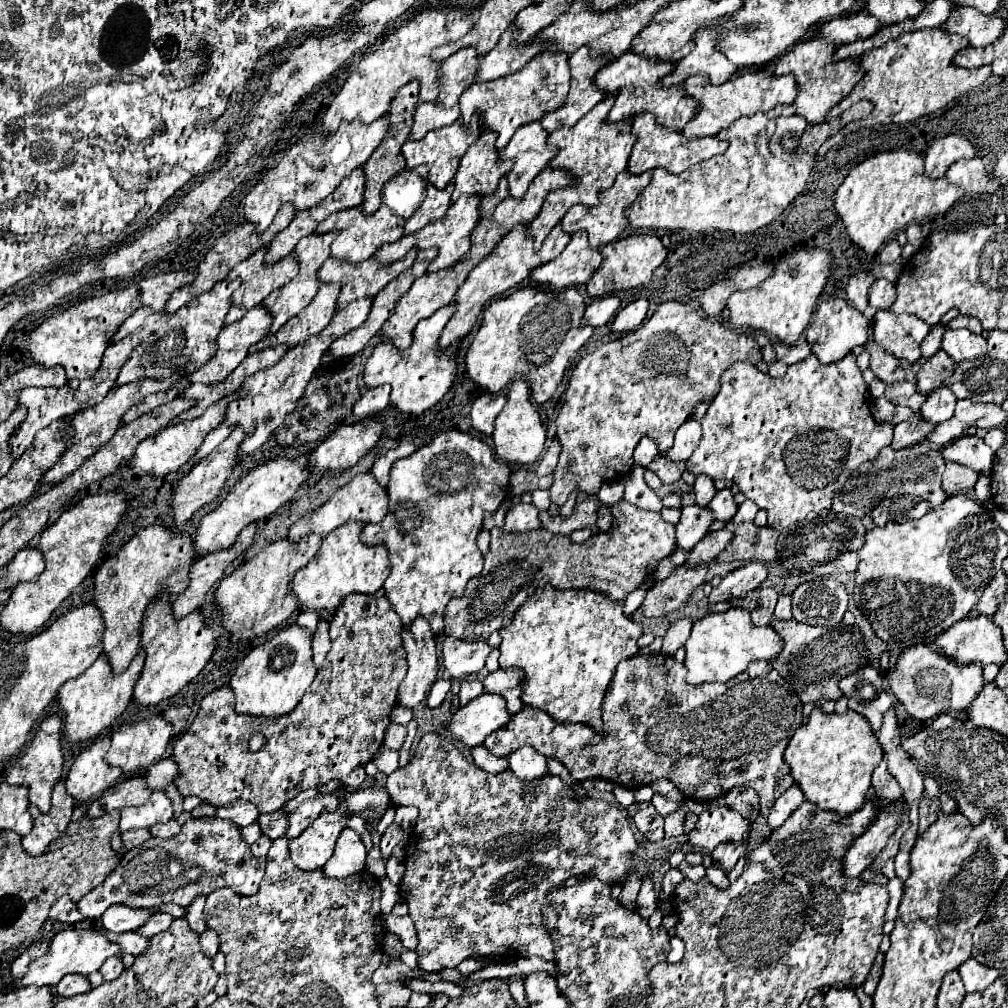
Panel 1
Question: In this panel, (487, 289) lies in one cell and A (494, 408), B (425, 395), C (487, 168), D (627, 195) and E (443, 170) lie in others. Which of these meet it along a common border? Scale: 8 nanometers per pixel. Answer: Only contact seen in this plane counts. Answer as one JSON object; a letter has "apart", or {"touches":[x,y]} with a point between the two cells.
{"A":"apart","B":{"touches":[442,331]},"C":"apart","D":{"touches":[564,229]},"E":"apart"}

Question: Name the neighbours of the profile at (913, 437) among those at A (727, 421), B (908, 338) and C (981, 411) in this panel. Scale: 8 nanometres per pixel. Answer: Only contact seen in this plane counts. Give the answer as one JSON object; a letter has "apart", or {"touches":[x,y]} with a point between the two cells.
{"A":{"touches":[892,436]},"B":"apart","C":{"touches":[930,431]}}

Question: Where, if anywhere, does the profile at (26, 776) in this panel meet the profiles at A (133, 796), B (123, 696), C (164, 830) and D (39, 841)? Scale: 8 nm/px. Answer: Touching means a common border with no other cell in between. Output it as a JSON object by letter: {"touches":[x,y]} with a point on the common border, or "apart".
{"A":"apart","B":{"touches":[62,724]},"C":"apart","D":{"touches":[50,801]}}

